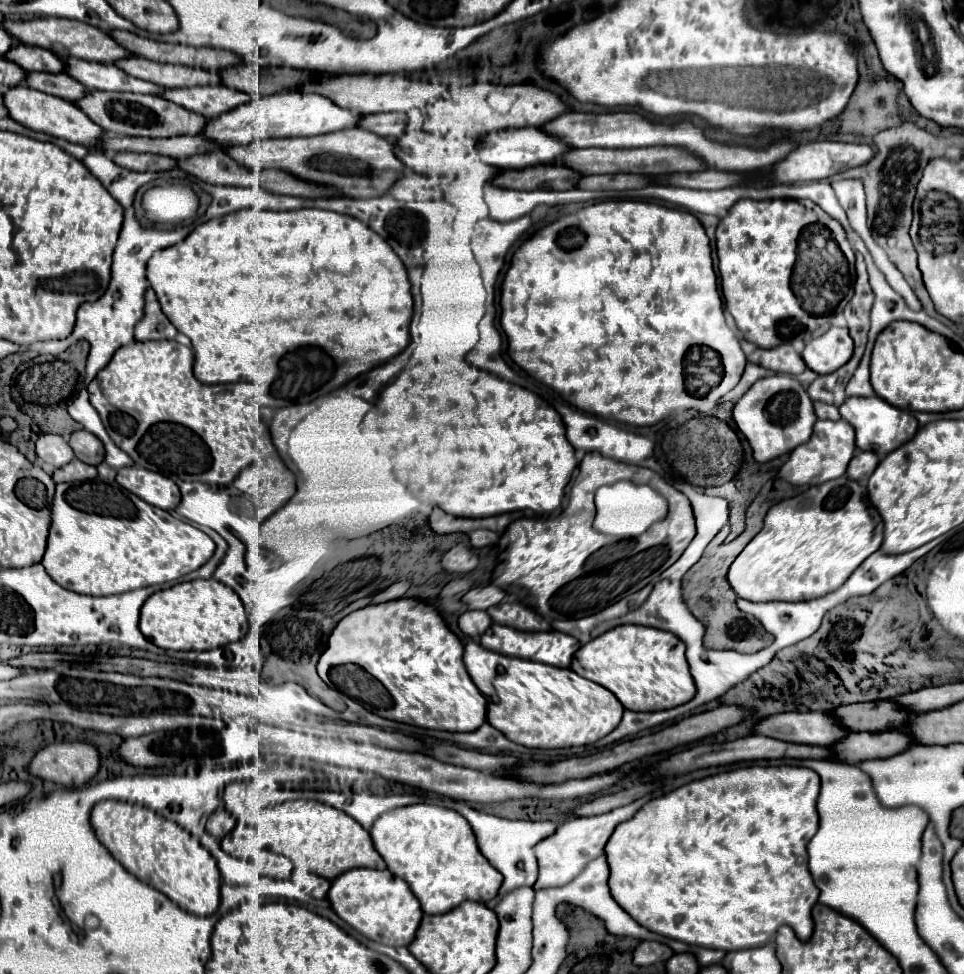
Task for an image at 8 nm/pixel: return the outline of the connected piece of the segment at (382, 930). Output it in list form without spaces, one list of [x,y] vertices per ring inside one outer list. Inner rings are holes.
[[[354,868],[332,880],[328,900],[334,912],[370,940],[386,946],[408,946],[422,920],[422,908],[408,884],[388,870]]]

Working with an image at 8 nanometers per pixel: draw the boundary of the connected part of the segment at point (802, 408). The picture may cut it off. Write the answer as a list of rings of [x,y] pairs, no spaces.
[[[776,374],[758,380],[734,406],[734,420],[740,432],[748,438],[756,462],[770,462],[784,454],[790,454],[798,444],[804,444],[812,436],[816,424],[814,404],[802,384],[786,374]]]

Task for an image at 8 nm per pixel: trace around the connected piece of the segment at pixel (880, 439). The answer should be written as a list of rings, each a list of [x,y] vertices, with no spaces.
[[[878,396],[846,398],[846,402],[840,406],[840,414],[856,430],[856,446],[860,450],[870,450],[870,452],[878,454],[880,458],[890,454],[894,448],[900,448],[918,430],[918,420],[914,418],[912,412],[894,408],[894,406],[886,404],[886,400],[882,400]]]

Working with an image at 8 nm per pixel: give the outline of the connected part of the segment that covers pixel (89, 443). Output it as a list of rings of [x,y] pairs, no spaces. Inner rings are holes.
[[[88,430],[72,432],[68,444],[74,450],[74,456],[78,460],[86,462],[86,464],[98,466],[104,460],[104,446],[102,446],[102,442]]]

